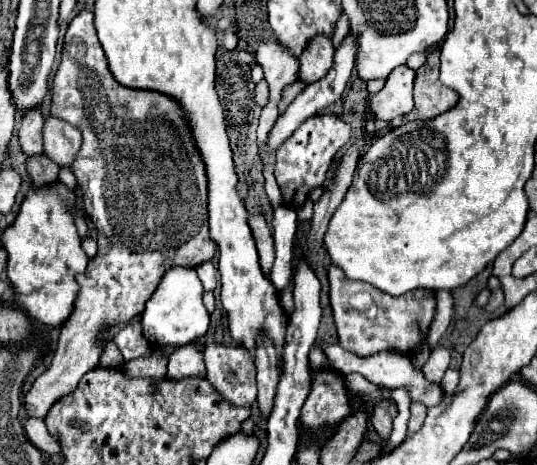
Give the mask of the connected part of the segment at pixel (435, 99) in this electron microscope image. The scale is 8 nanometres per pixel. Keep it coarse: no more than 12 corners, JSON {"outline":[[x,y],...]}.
{"outline":[[439,50],[417,70],[415,108],[403,120],[451,110],[457,92],[439,84]]}

